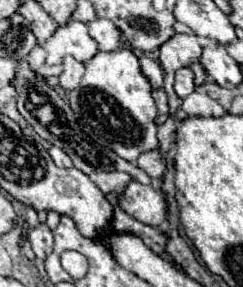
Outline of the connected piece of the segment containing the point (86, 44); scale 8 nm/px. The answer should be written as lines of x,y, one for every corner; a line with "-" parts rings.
69,21
67,25
57,27
57,31
41,47
47,53
47,65
59,65
67,55
87,63
97,53
97,43
89,37
87,25
79,21

